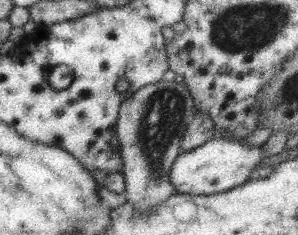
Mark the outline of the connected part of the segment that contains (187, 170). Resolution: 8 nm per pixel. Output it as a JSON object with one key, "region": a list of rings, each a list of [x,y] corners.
{"region":[[[214,136],[211,140],[205,141],[201,146],[197,146],[197,148],[192,148],[191,150],[185,152],[180,152],[177,155],[177,158],[173,161],[173,164],[171,164],[171,171],[170,171],[170,182],[173,184],[175,193],[179,194],[186,194],[186,195],[210,195],[215,193],[221,193],[226,192],[227,190],[235,188],[235,186],[242,186],[245,182],[248,182],[252,177],[255,177],[255,171],[254,168],[261,162],[261,159],[264,157],[263,153],[261,153],[261,150],[263,150],[263,144],[259,144],[258,146],[254,145],[247,145],[247,142],[238,142],[233,140],[228,140],[225,137],[220,136]]]}

